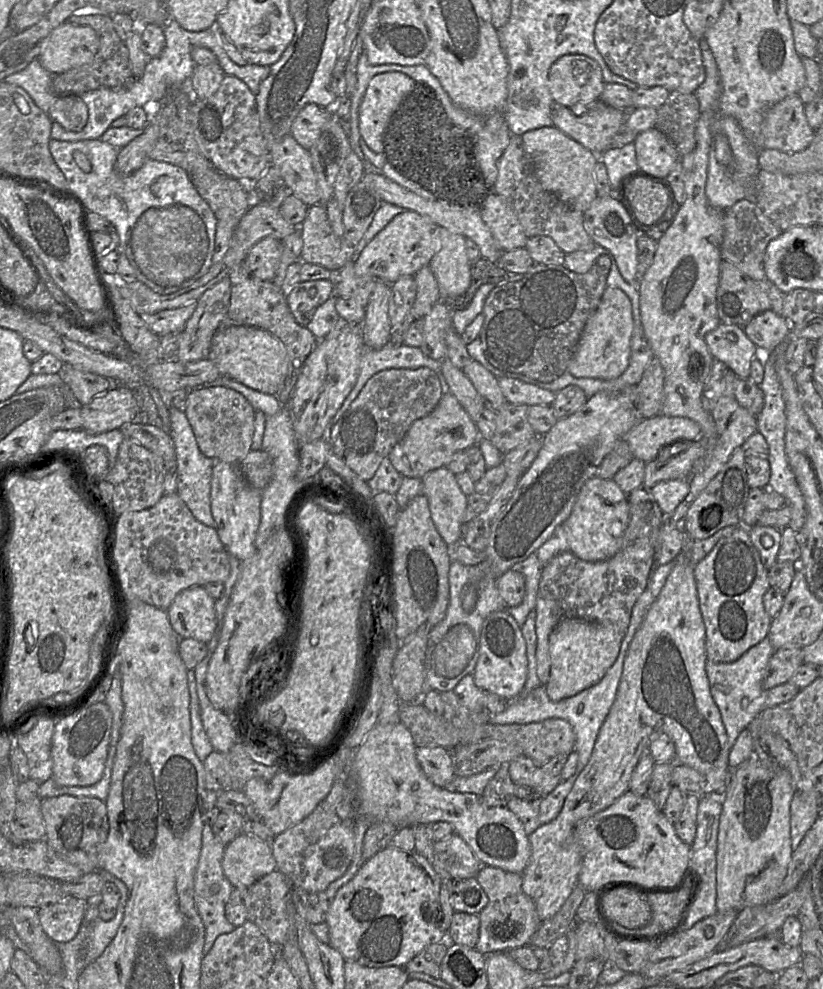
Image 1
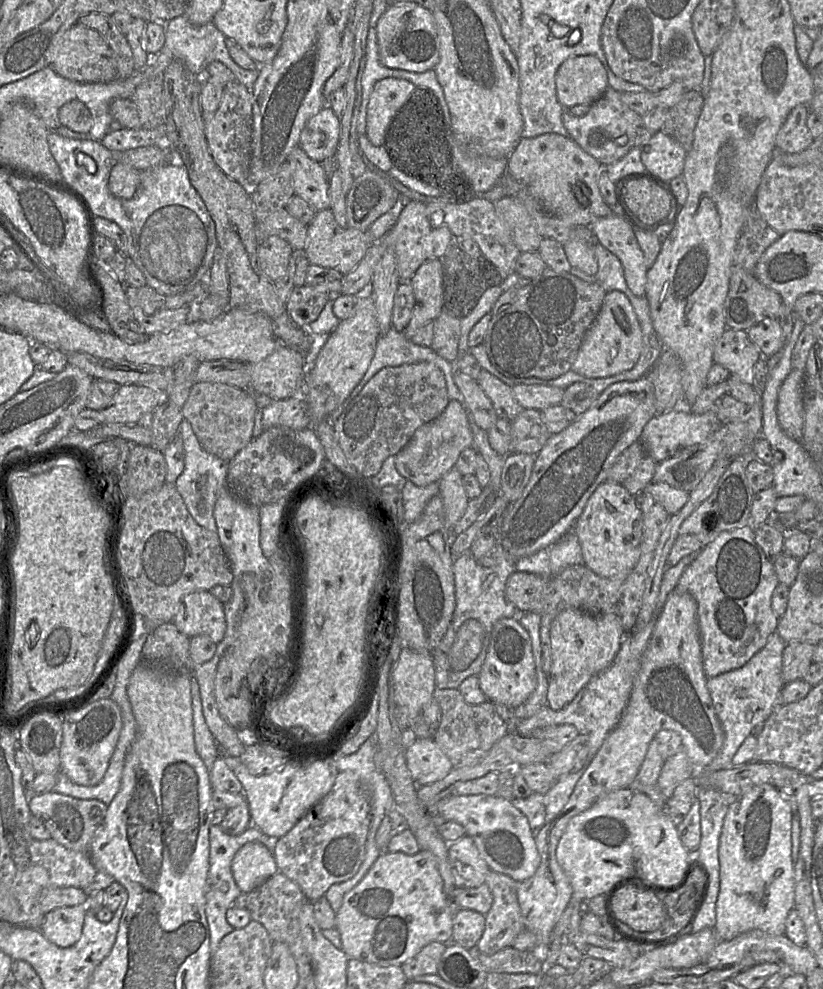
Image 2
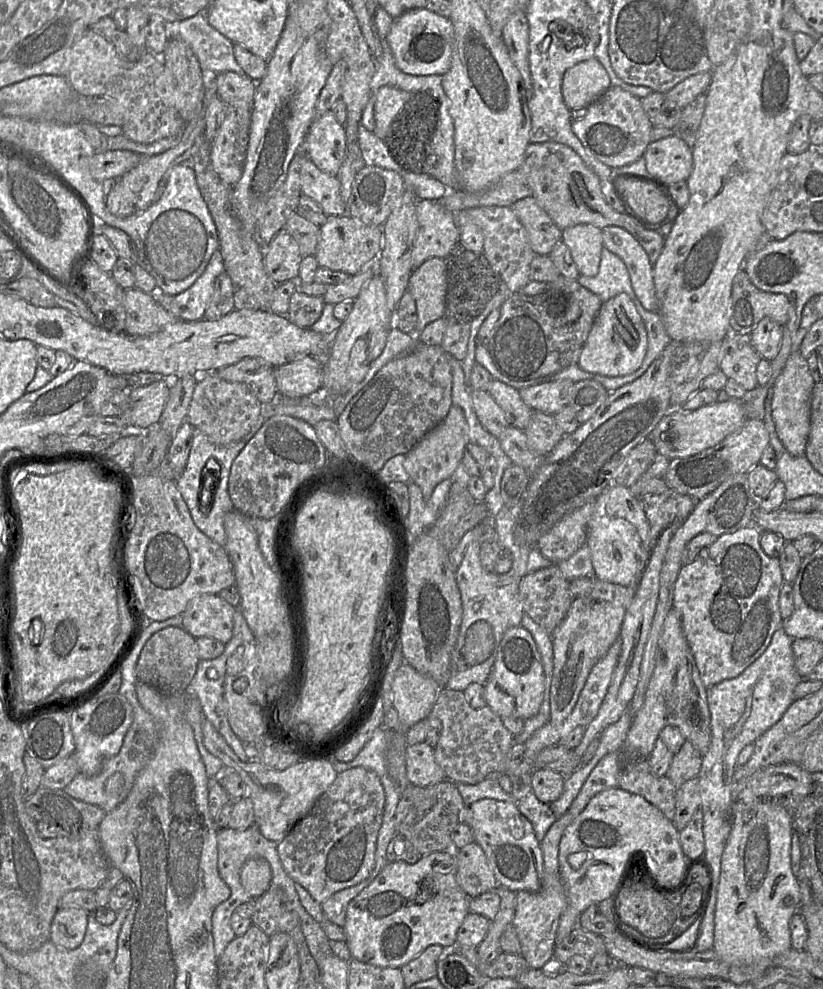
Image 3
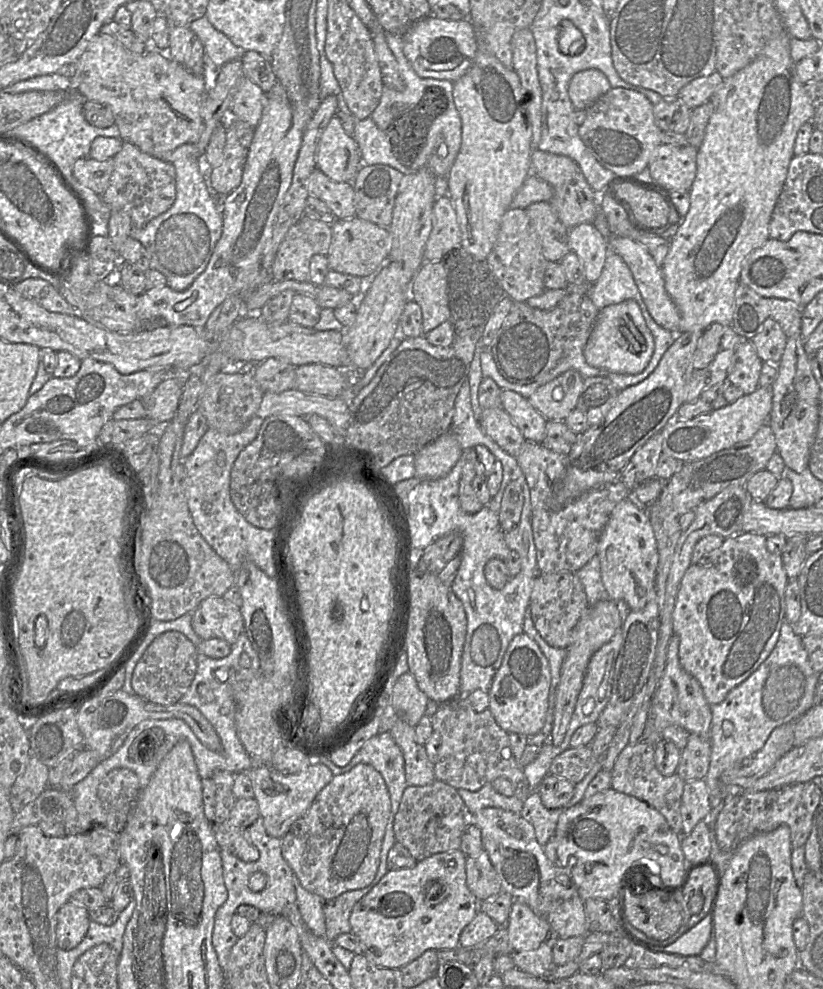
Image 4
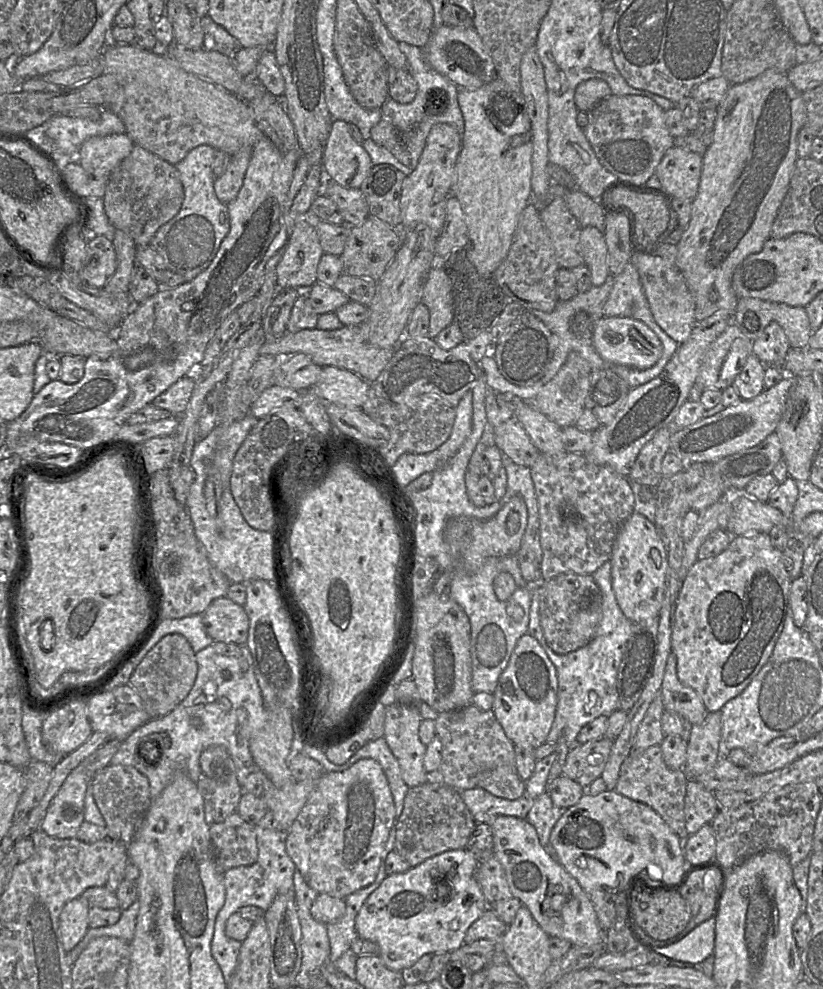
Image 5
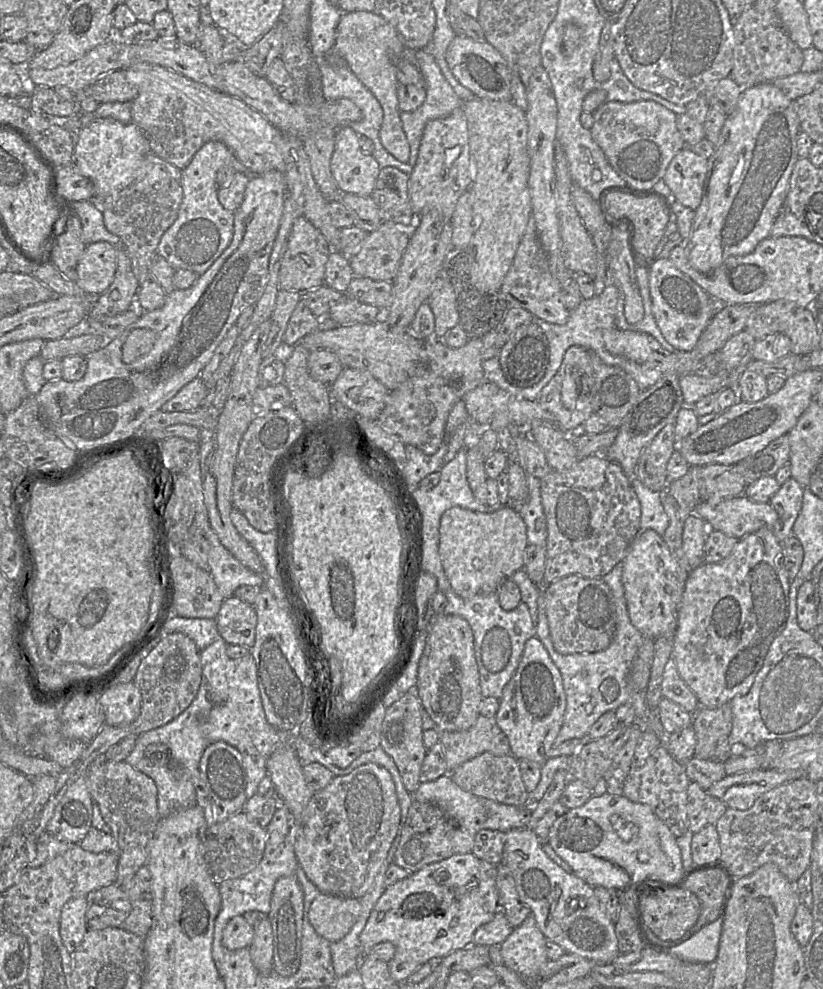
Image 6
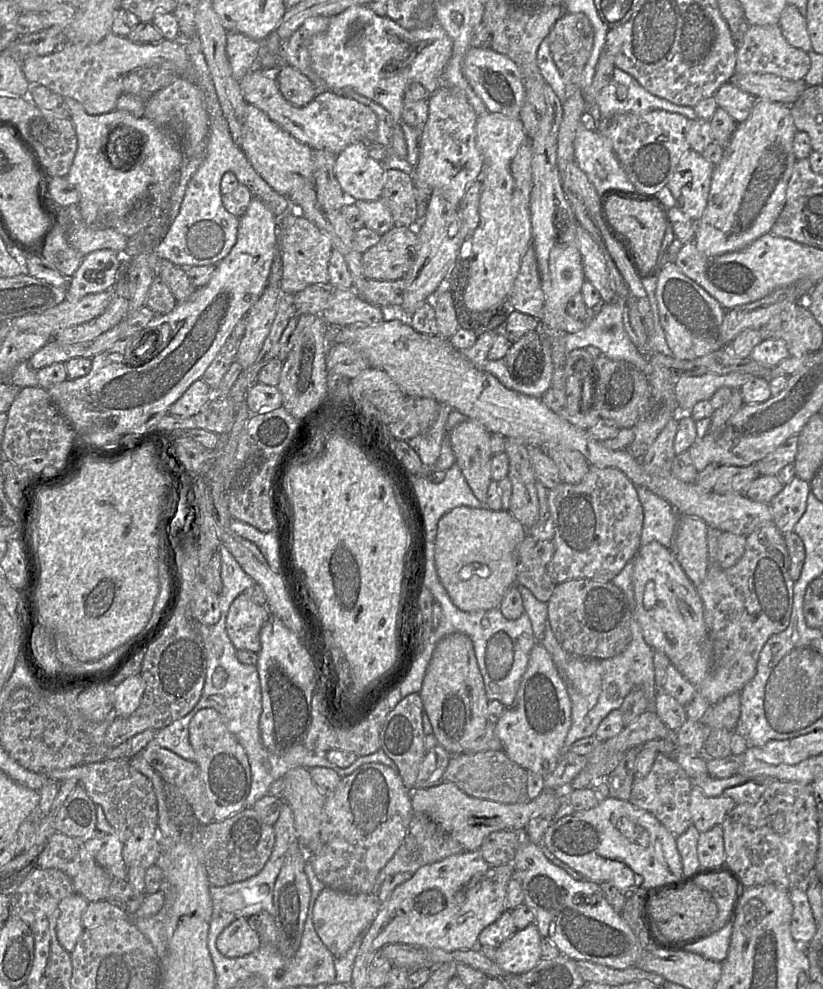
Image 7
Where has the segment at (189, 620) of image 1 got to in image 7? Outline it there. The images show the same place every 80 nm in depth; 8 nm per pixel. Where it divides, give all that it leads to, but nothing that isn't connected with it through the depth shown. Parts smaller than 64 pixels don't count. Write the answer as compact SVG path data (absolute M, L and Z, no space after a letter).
M245 593L239 594L226 616L226 631L236 650L258 653L261 649L260 630L269 617L266 605L254 603Z

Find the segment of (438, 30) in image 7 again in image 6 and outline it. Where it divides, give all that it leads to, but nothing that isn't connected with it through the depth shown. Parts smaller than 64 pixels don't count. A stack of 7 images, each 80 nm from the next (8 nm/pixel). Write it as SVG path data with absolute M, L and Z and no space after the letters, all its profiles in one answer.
M356 11L356 12L350 12L350 13L344 13L338 23L337 30L336 30L336 39L335 44L333 47L333 50L328 54L328 61L331 66L333 67L347 67L350 69L350 71L361 81L361 83L371 91L371 93L377 98L379 104L382 107L383 110L383 121L379 130L379 138L383 145L383 147L392 154L396 159L403 163L407 163L409 160L409 153L410 153L410 146L406 137L406 134L402 127L402 121L400 118L400 108L399 108L399 102L398 102L398 96L397 96L397 86L398 86L398 80L396 75L396 64L399 58L404 54L406 50L412 50L407 48L401 38L399 37L396 30L378 13L368 12L368 11Z

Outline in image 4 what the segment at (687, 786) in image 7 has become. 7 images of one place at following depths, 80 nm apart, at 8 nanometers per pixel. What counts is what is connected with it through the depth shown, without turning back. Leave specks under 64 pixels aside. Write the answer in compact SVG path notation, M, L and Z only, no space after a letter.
M653 743L628 744L618 756L611 772L611 788L646 802L664 816L674 832L683 836L680 807L686 782L676 773L670 776L661 774L656 768L654 754Z

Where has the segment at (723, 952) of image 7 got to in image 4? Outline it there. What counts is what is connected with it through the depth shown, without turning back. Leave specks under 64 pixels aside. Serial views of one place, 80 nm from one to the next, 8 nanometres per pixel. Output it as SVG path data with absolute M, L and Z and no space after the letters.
M708 914L674 943L665 947L660 946L660 951L681 956L700 956L700 953L710 940L712 928L713 915Z

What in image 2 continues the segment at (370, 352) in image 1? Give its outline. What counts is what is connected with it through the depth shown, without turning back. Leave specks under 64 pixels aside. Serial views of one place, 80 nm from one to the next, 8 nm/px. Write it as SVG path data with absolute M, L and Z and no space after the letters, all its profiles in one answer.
M391 327L385 334L382 334L376 344L374 356L370 362L370 365L365 372L363 378L358 383L358 385L352 390L350 395L345 399L345 401L339 405L330 415L327 416L325 421L330 423L333 427L339 416L347 408L349 403L360 393L367 382L382 368L385 367L396 367L404 364L414 364L419 362L429 362L437 366L443 373L446 380L446 388L449 400L457 400L465 407L465 399L462 393L456 386L453 374L454 374L454 362L447 361L438 354L436 354L431 347L419 346L414 344L407 338L402 332L398 332L393 327Z

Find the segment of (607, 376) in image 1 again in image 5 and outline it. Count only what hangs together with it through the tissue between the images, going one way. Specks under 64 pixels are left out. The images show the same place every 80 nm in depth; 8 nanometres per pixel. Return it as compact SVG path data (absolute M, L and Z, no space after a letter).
M604 316L599 319L594 325L592 343L603 359L637 369L652 367L663 353L663 346L656 334L645 323L630 317Z

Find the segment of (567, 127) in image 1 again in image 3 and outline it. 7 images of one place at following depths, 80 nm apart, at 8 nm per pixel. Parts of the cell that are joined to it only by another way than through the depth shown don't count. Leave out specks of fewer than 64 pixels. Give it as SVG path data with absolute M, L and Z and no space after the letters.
M617 86L609 87L587 107L585 117L580 120L573 120L571 126L574 134L578 137L584 148L597 160L612 169L630 164L643 157L647 146L651 142L651 132L653 129L649 117L643 110L640 98Z

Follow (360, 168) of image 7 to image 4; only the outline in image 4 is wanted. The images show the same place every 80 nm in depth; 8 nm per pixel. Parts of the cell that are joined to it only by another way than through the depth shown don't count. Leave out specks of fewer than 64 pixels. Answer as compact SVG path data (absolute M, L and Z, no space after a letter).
M336 115L330 119L320 137L316 164L336 182L352 182L363 164L358 143L345 132Z

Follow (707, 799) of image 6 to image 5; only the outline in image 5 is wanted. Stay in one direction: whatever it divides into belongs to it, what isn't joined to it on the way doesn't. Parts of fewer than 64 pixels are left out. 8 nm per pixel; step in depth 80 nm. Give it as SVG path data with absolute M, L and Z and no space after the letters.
M689 778L684 801L686 829L689 835L696 833L702 826L711 824L720 808L712 791Z

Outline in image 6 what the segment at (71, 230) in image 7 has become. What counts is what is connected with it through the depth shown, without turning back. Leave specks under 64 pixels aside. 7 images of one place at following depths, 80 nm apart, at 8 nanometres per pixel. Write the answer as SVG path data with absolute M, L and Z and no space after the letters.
M90 201L73 202L76 216L82 227L82 240L85 245L104 241L115 247L121 246L121 239L111 233L105 226L101 207Z

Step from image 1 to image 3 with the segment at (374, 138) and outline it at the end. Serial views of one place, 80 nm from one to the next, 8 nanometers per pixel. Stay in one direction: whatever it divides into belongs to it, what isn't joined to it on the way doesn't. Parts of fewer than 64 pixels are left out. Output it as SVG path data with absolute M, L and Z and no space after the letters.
M388 85L381 86L375 92L375 128L373 133L377 137L385 140L392 122L398 116L410 96L409 92Z

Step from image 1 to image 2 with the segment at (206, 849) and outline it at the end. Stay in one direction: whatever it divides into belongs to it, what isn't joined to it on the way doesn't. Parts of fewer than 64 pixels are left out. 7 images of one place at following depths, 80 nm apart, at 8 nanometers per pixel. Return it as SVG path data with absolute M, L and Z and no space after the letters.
M220 824L210 826L209 871L205 888L205 914L209 926L211 954L215 953L221 939L234 930L226 920L226 911L232 907L235 899L242 893L232 875L231 863L234 855L243 845L248 842L259 842L266 846L273 854L276 840L277 838L271 838L263 834L254 825L250 825L243 833L239 835L229 835L225 833L220 827Z

